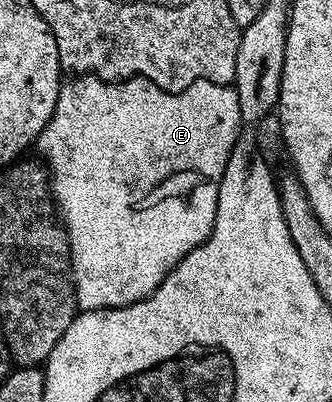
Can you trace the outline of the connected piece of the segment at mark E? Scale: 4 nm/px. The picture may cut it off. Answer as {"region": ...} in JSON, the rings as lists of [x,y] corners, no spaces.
{"region":[[[86,73],[62,84],[53,117],[45,125],[37,140],[38,154],[45,164],[51,181],[51,196],[55,199],[57,214],[67,229],[67,240],[71,246],[71,276],[75,279],[75,302],[80,312],[103,311],[107,307],[128,307],[130,303],[149,297],[165,281],[165,277],[193,249],[207,240],[217,217],[217,193],[221,189],[221,177],[225,165],[239,137],[241,120],[239,102],[234,86],[199,79],[190,83],[183,91],[166,91],[148,79],[134,78],[108,81]]]}

